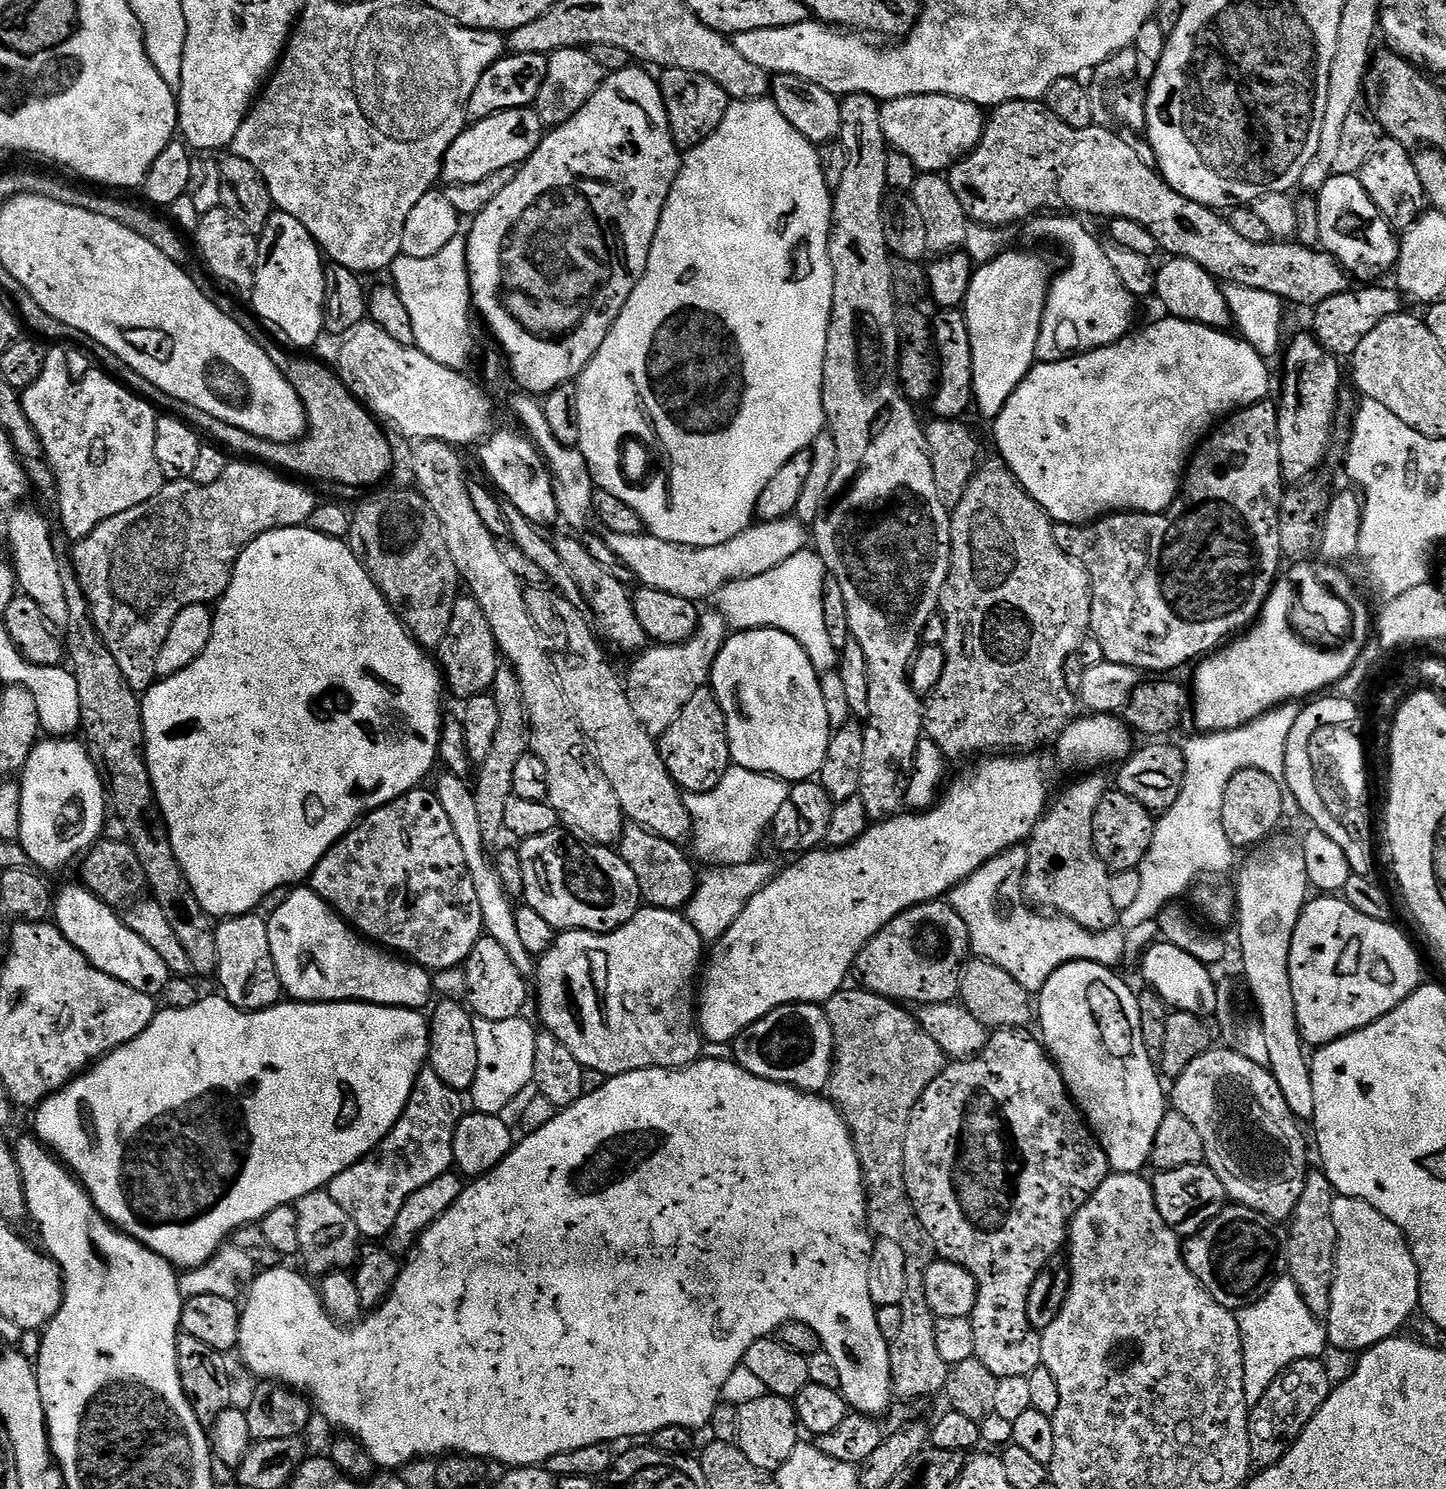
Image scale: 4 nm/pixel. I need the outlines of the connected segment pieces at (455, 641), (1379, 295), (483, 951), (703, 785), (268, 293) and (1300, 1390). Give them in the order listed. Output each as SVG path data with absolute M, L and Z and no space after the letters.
M464 594L457 599L454 614L450 617L450 630L442 638L438 649L438 667L449 693L453 692L460 702L485 695L494 682L494 674L502 667L500 648L496 645L494 630L482 614L475 596Z
M1372 282L1369 288L1349 287L1347 292L1334 294L1334 298L1326 298L1315 305L1312 316L1311 335L1337 358L1351 358L1356 353L1358 342L1378 326L1378 322L1386 322L1388 316L1399 316L1405 311L1406 300L1395 287L1383 288L1380 282Z
M487 934L481 935L481 940L477 942L476 945L473 946L472 949L467 949L466 952L466 963L463 965L463 968L465 970L466 974L466 990L467 990L467 995L466 995L466 1004L469 1009L475 1015L481 1016L482 1018L489 1019L490 1022L503 1022L506 1019L512 1019L515 1016L521 1015L521 1013L524 1012L523 1008L527 1006L528 1000L530 1004L530 984L529 981L520 973L518 970L518 966L514 966L514 961L510 959L510 954L506 954L506 949L502 947L499 942L494 942L494 938L490 938L487 936Z
M711 687L699 688L690 697L690 702L682 706L682 711L678 718L674 718L670 730L658 737L658 747L662 762L666 762L666 770L670 770L670 778L674 778L681 792L709 792L714 790L714 786L718 786L718 782L722 782L733 763L726 714L722 714L722 706Z
M273 211L266 226L258 233L258 266L256 284L250 293L251 311L265 324L279 330L289 345L312 348L324 331L324 269L325 257L316 239L290 214Z
M1318 1358L1300 1359L1272 1383L1270 1390L1262 1394L1258 1403L1251 1405L1248 1433L1252 1463L1257 1469L1274 1466L1291 1450L1294 1442L1298 1442L1302 1430L1306 1430L1310 1418L1318 1414L1318 1410L1332 1393L1334 1382L1330 1380L1324 1362Z

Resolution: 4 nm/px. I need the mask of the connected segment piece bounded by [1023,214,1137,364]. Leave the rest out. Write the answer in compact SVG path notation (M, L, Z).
M1040 214L1029 219L1023 225L1024 232L1036 240L1044 240L1049 236L1057 240L1068 251L1068 269L1053 279L1048 289L1048 301L1042 318L1042 330L1038 334L1037 361L1053 364L1059 360L1066 360L1070 356L1079 356L1082 352L1093 352L1099 348L1110 346L1133 331L1132 319L1136 316L1137 301L1128 293L1126 286L1118 279L1114 266L1110 266L1108 248L1096 241L1092 232L1084 229L1085 221L1072 214Z

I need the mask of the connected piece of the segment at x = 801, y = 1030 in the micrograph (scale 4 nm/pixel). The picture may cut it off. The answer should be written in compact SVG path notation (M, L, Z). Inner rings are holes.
M787 1004L776 1008L770 1014L766 1014L766 1018L758 1018L758 1022L754 1022L749 1028L742 1030L742 1034L738 1034L730 1045L730 1052L735 1063L750 1074L763 1080L797 1088L800 1092L813 1094L823 1093L827 1089L828 1080L832 1076L833 1050L834 1038L830 1030L828 1015L818 1004Z

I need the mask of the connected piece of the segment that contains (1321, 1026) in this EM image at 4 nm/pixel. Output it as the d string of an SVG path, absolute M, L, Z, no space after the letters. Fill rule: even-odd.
M1336 894L1317 895L1304 905L1292 935L1288 969L1290 986L1294 990L1294 1010L1298 1014L1298 1030L1305 1045L1332 1044L1362 1030L1393 1012L1411 992L1421 987L1420 956L1394 925L1360 914L1350 902Z

